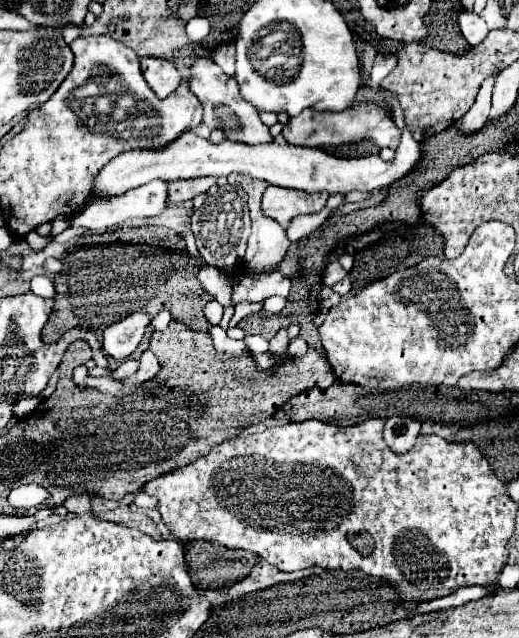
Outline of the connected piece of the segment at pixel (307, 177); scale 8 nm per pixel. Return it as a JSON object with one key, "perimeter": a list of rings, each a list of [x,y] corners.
{"perimeter":[[[378,53],[373,63],[369,86],[379,93],[388,106],[391,107],[395,124],[402,130],[401,144],[397,148],[393,162],[383,162],[379,156],[363,156],[363,158],[337,158],[331,156],[319,148],[307,148],[307,146],[291,146],[291,144],[237,144],[231,140],[223,140],[221,144],[211,144],[205,138],[199,138],[195,132],[183,132],[179,138],[169,142],[163,148],[157,150],[127,150],[109,160],[99,174],[93,180],[93,198],[101,196],[117,196],[125,194],[127,190],[133,190],[137,186],[143,186],[155,178],[161,180],[187,180],[187,178],[201,178],[201,176],[229,176],[231,172],[249,174],[257,180],[265,180],[275,186],[305,190],[305,192],[329,192],[329,194],[345,194],[351,190],[359,192],[371,192],[377,188],[385,188],[393,184],[395,180],[409,174],[415,164],[421,158],[421,144],[411,136],[410,130],[405,125],[404,112],[396,95],[380,87],[381,80],[391,72],[397,64],[394,54]]]}

